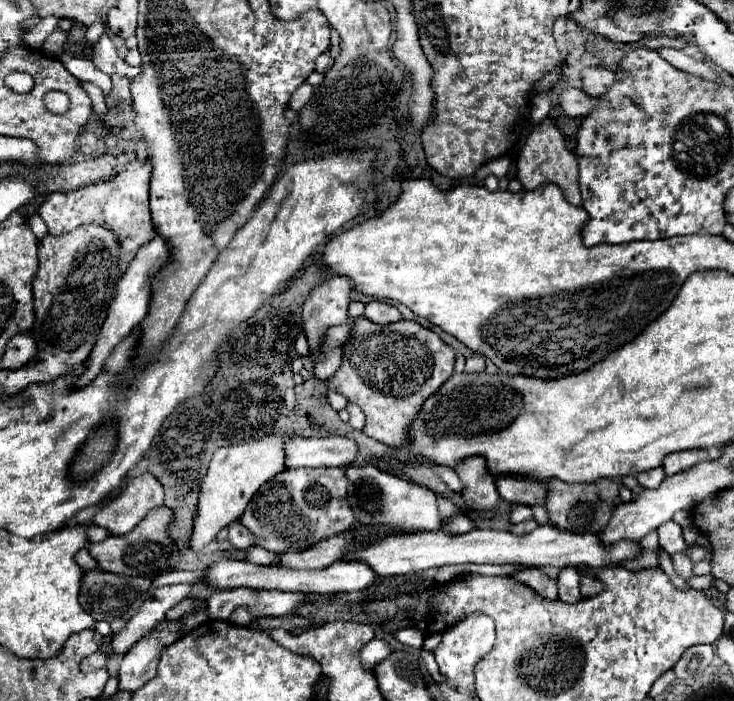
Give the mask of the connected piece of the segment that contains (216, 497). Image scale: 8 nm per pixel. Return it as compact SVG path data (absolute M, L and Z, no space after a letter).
M276 434L276 436L262 438L262 440L224 446L224 448L218 448L218 452L214 452L208 472L200 484L192 538L188 542L188 546L194 552L198 552L206 544L210 544L224 526L238 520L242 516L246 504L250 502L250 498L258 492L258 488L262 484L266 484L270 478L274 478L276 474L286 470L284 452L282 452L284 438L286 438L286 434Z

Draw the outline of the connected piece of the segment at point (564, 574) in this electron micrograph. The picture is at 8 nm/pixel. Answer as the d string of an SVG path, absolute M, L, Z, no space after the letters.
M564 566L560 568L560 574L556 578L558 582L558 594L562 602L578 602L580 596L580 582L578 582L578 572L574 566Z

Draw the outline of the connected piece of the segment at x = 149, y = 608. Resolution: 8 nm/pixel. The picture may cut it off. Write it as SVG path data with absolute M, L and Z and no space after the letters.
M174 584L158 588L144 604L142 608L124 624L124 628L112 636L110 648L116 654L126 654L140 638L148 636L152 628L166 618L166 612L178 604L180 600L188 598L190 584Z

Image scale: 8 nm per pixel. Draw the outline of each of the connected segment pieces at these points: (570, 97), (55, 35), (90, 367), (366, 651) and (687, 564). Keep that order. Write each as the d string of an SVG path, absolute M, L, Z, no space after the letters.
M566 88L560 94L560 106L562 106L564 114L566 116L572 116L572 118L586 116L592 110L592 104L594 104L592 100L594 100L592 96L584 94L578 88Z
M56 28L56 30L54 30L54 32L44 40L42 50L44 50L46 56L56 56L56 54L62 52L64 42L66 42L66 32L62 32L60 28Z
M156 236L150 244L146 244L146 246L142 246L138 250L136 258L132 260L130 268L126 270L126 274L122 276L122 280L118 284L118 292L114 296L114 304L110 304L110 312L108 312L108 316L106 316L106 320L102 324L102 332L98 334L98 340L94 344L94 352L90 352L84 372L74 380L74 388L82 388L82 386L90 384L94 380L94 376L98 376L102 372L102 366L104 366L106 358L116 348L116 344L122 342L132 332L132 328L142 322L142 318L148 312L148 304L150 304L150 282L152 282L152 276L158 272L156 268L162 268L162 260L168 260L168 258L170 258L170 248L160 236Z
M372 640L370 644L366 644L366 648L362 648L362 664L366 664L366 668L374 668L392 652L394 648L386 640Z
M686 552L672 554L672 564L674 564L674 570L684 576L684 580L688 580L692 576L692 560Z

